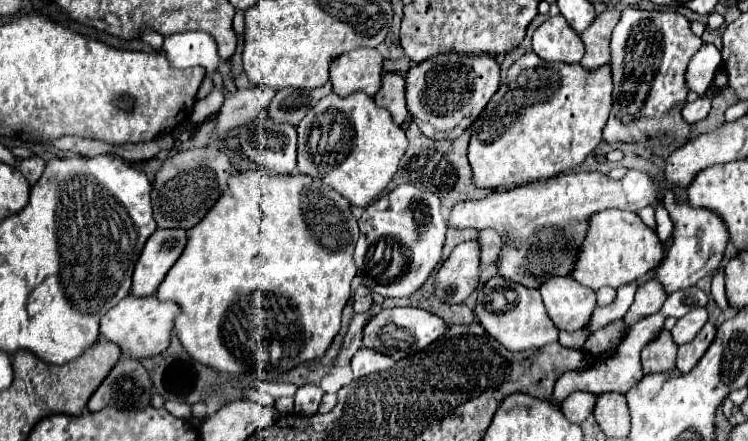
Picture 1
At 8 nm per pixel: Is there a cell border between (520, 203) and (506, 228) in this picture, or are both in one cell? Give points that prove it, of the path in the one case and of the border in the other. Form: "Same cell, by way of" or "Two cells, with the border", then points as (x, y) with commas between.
Same cell, by way of (511, 219)

